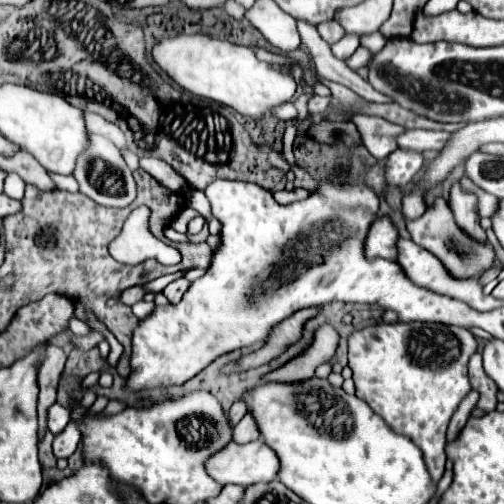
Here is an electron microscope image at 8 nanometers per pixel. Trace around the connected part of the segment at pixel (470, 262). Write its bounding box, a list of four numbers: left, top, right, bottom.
[406,199,494,277]

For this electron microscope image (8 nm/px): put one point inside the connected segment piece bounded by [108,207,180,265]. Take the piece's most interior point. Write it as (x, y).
(135, 244)

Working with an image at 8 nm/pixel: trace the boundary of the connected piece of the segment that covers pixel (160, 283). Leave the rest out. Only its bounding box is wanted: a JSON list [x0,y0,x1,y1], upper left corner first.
[144,269,190,293]

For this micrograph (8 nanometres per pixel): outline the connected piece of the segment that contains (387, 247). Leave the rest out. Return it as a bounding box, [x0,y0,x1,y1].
[364,215,400,261]

